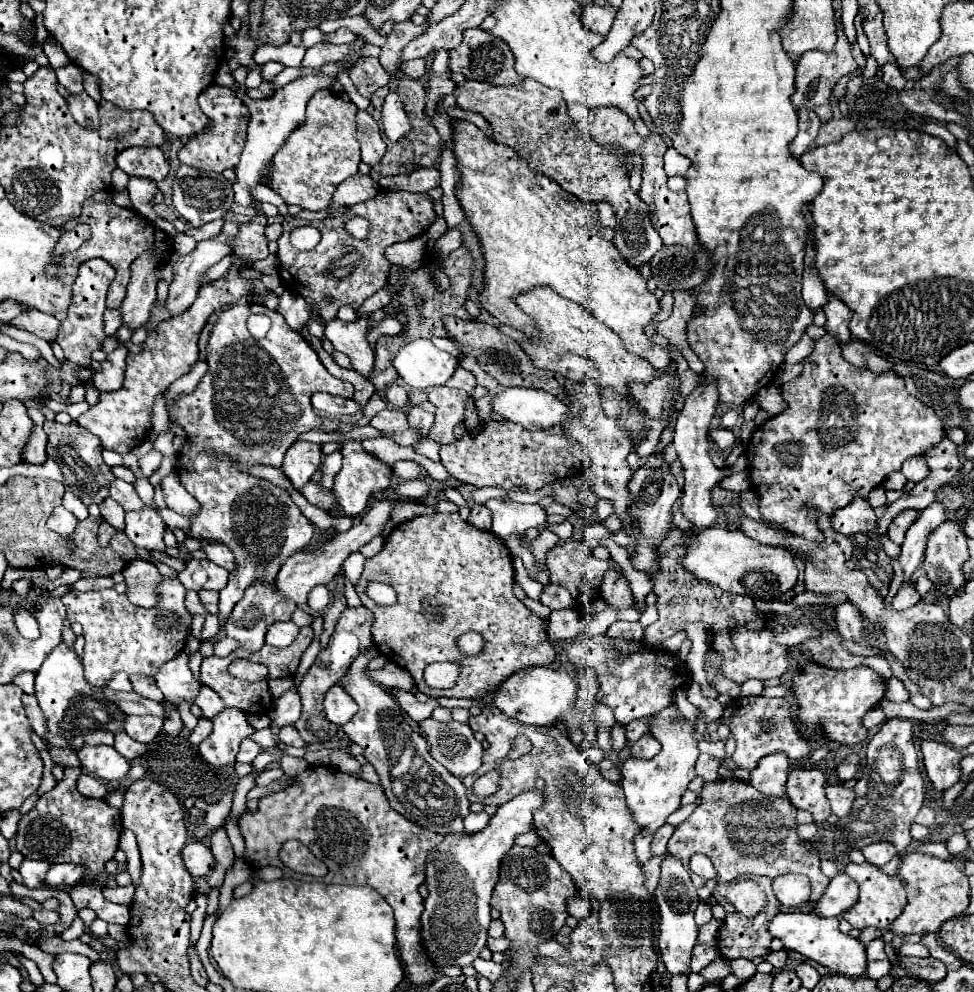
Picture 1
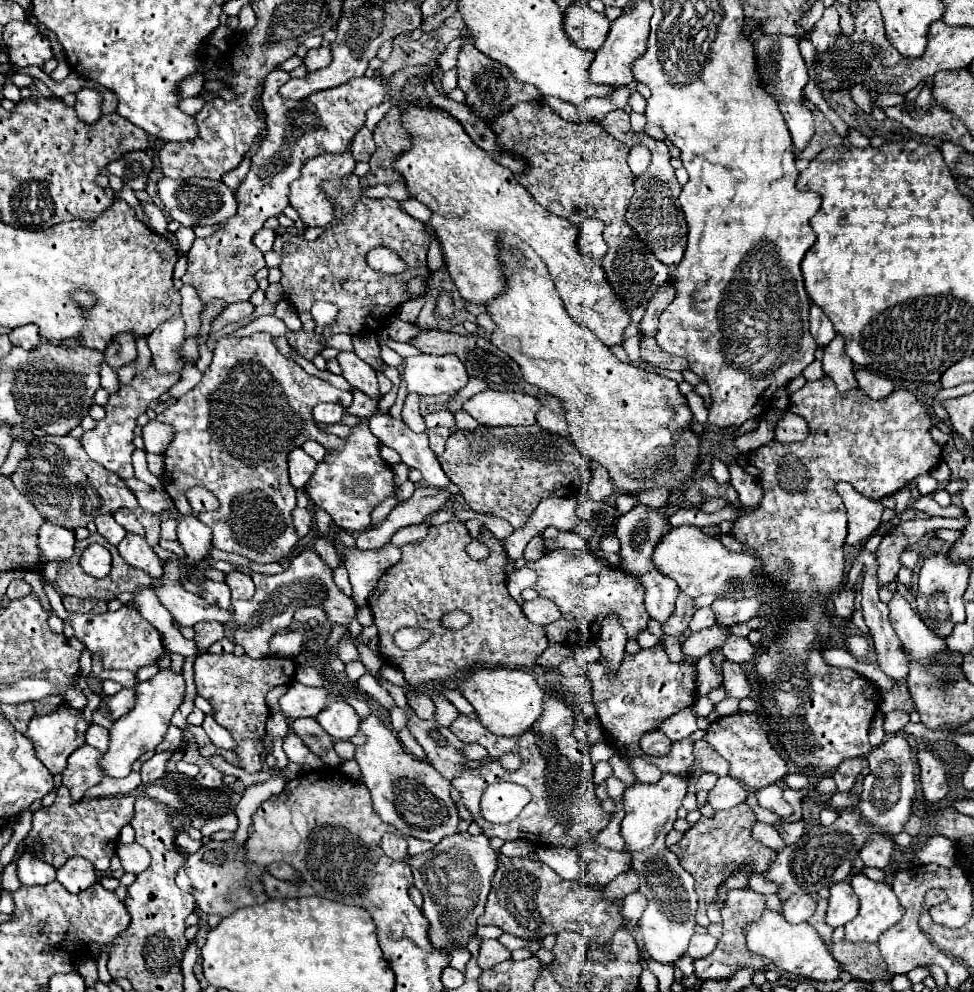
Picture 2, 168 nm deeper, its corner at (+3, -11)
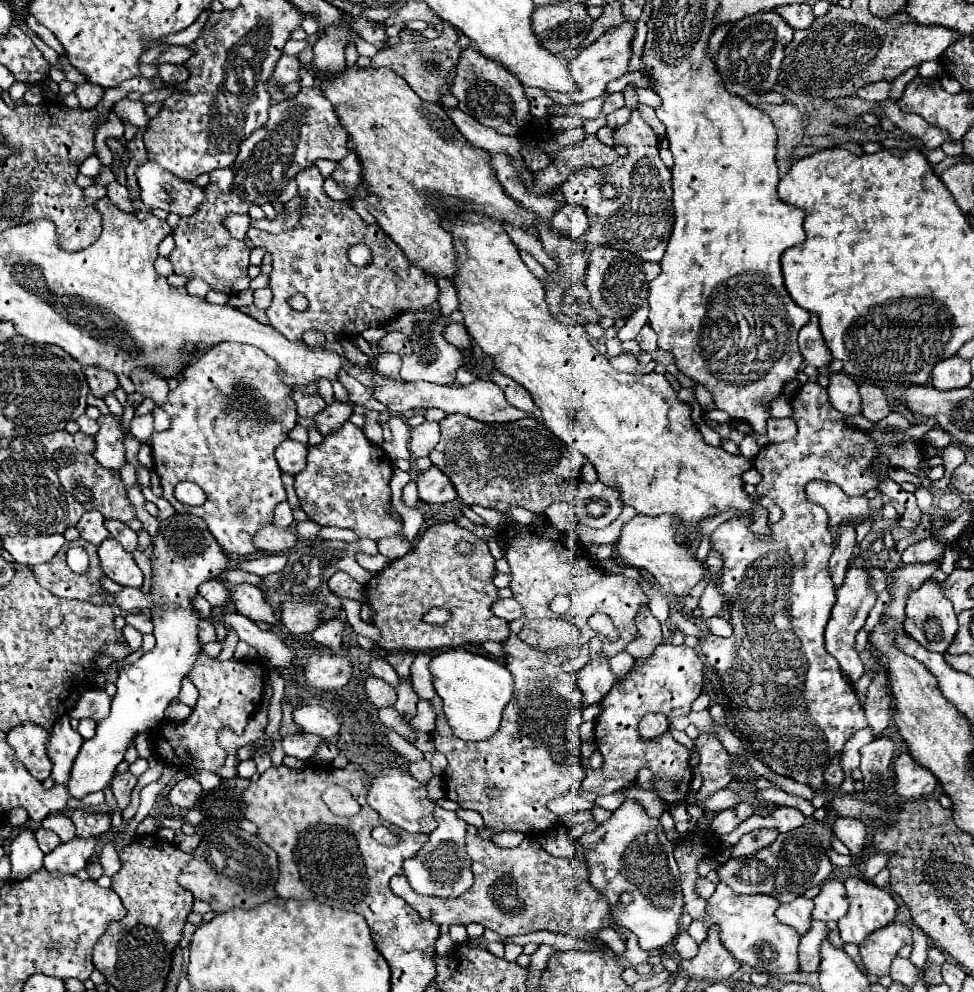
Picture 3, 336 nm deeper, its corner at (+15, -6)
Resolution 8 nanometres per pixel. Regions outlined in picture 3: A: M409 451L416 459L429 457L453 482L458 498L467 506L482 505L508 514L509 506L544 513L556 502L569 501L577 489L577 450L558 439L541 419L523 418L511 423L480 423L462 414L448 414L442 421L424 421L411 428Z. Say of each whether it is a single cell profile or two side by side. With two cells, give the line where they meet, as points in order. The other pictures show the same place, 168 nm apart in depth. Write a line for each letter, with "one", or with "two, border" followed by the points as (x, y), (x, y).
A: two, border (438, 422), (439, 440), (428, 456)

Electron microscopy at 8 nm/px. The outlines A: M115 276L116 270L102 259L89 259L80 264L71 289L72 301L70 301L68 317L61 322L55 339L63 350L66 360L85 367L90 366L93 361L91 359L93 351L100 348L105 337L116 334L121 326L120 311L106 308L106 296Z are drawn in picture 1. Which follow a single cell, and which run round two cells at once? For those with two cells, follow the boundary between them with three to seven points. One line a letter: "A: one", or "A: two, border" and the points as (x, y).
A: two, border (106, 308), (102, 315), (105, 320), (102, 327), (106, 336)

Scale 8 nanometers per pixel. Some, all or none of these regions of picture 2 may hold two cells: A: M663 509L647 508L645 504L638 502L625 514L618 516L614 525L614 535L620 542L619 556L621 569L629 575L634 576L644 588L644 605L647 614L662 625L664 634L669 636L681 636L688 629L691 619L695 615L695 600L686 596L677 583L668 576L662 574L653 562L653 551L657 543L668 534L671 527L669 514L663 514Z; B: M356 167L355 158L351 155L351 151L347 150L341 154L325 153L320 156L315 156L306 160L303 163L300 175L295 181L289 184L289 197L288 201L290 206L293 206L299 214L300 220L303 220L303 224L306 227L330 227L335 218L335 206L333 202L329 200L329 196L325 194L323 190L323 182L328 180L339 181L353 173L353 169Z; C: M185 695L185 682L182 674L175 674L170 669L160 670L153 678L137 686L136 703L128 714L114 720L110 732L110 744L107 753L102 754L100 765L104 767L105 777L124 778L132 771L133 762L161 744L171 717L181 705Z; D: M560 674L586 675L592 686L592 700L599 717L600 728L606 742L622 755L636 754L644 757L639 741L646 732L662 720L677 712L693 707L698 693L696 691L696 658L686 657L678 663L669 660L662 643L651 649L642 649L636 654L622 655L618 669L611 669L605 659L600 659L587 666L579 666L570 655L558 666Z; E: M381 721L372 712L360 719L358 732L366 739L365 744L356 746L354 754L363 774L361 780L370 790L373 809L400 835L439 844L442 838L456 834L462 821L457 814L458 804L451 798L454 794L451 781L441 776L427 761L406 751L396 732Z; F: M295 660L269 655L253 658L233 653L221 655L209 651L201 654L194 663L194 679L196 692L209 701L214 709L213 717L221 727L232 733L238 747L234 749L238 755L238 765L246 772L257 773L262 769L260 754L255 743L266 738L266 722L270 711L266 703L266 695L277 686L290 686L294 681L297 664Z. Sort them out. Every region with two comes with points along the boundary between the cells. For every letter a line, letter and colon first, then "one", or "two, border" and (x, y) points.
A: two, border (679, 589), (672, 612), (662, 625)
B: one
C: one
D: one
E: one
F: one

